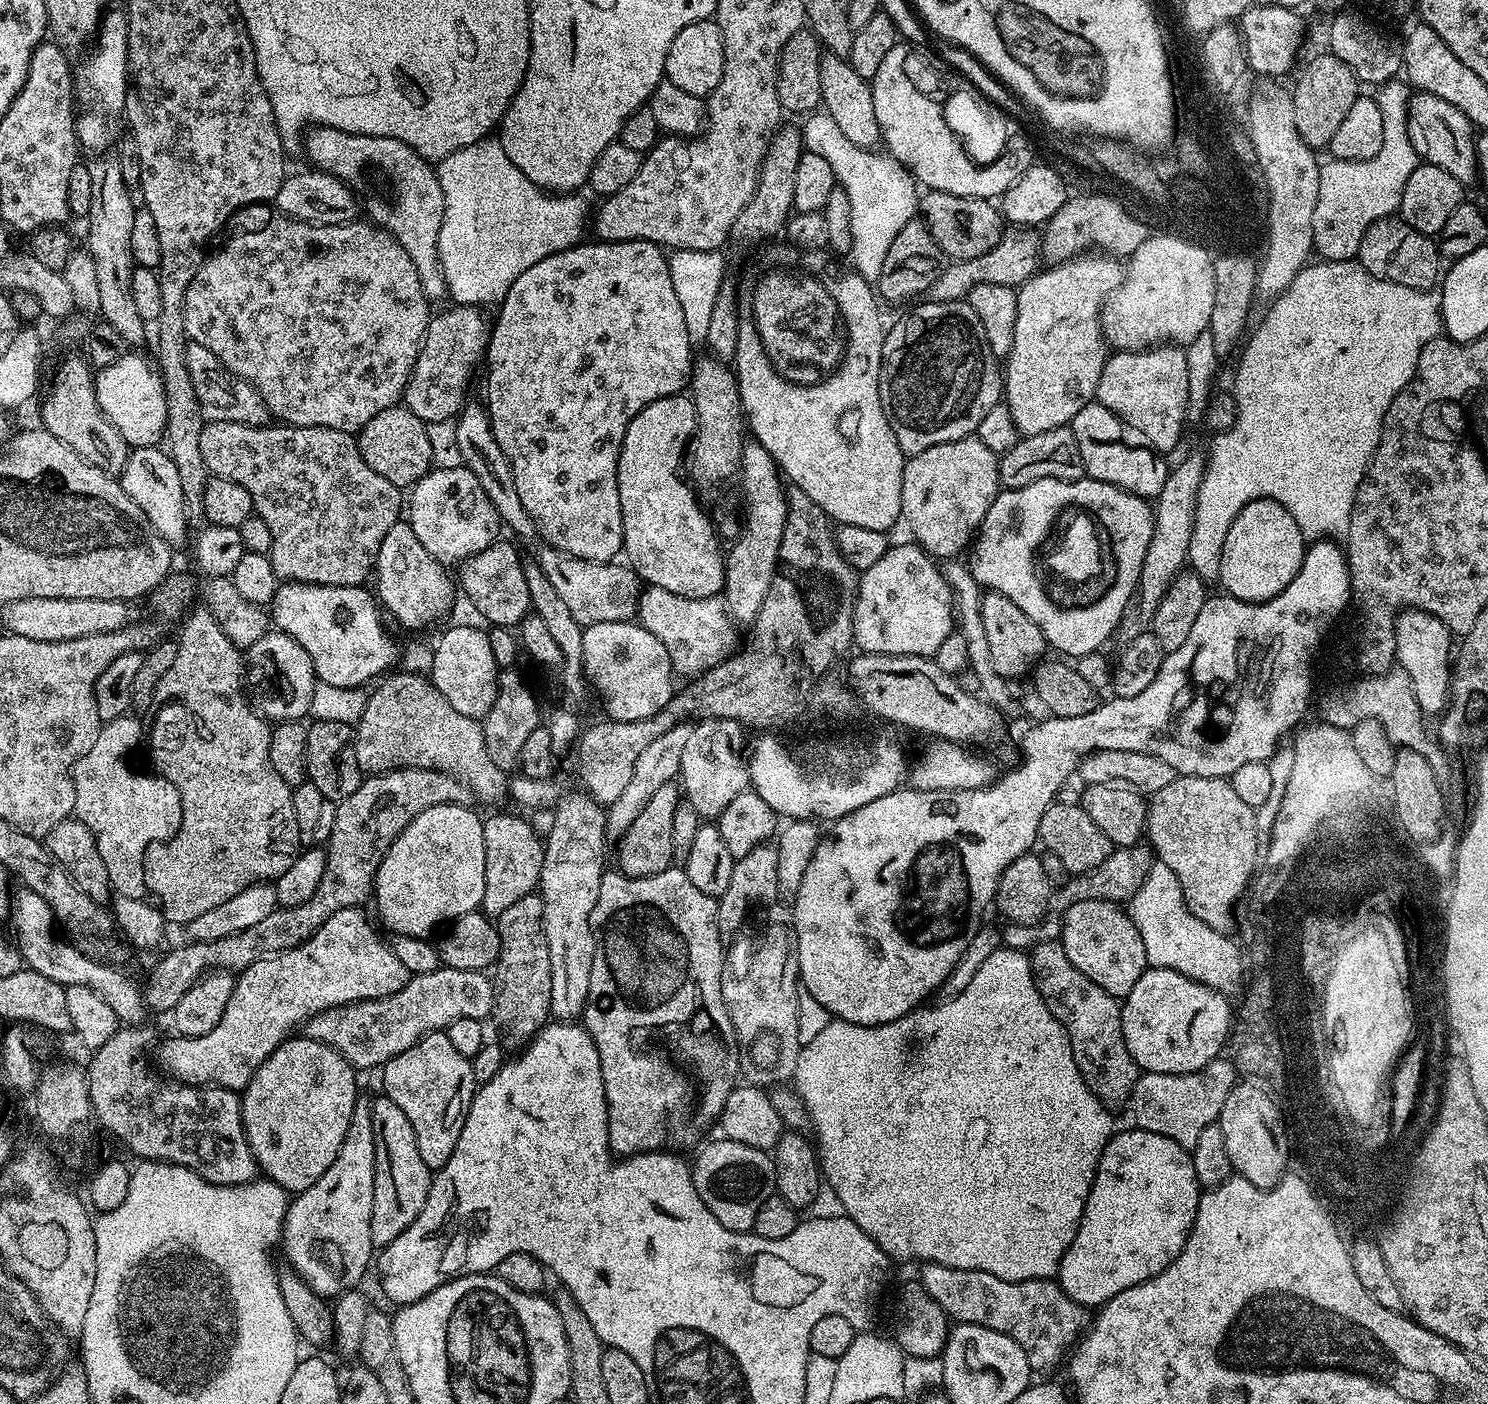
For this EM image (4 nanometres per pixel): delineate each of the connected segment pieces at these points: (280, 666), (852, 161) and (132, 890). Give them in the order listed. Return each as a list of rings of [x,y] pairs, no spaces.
[[[270,630],[262,638],[258,638],[254,646],[247,648],[246,664],[246,680],[250,685],[255,707],[269,721],[303,721],[309,715],[310,702],[314,698],[318,681],[310,654],[306,654],[306,650],[302,650],[302,646],[294,642],[294,638],[282,631]]]
[[[817,110],[803,117],[800,128],[803,151],[822,154],[830,162],[836,183],[846,190],[850,198],[850,233],[853,234],[850,253],[851,267],[863,280],[875,282],[882,274],[882,262],[890,250],[898,230],[906,226],[918,212],[918,185],[911,172],[893,156],[854,146],[828,113]]]
[[[125,714],[101,723],[98,739],[94,746],[78,758],[72,768],[72,781],[74,782],[74,816],[82,821],[98,842],[98,854],[102,854],[102,862],[106,865],[106,874],[110,874],[110,886],[116,896],[125,896],[135,900],[143,900],[149,895],[144,873],[144,855],[152,844],[163,844],[176,835],[182,822],[182,802],[175,786],[159,774],[147,776],[144,772],[135,772],[128,759],[136,752],[140,744],[140,724]]]

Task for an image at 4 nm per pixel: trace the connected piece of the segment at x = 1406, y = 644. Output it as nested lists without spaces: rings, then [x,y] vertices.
[[[1405,610],[1396,618],[1396,663],[1409,674],[1414,696],[1420,696],[1418,706],[1424,714],[1443,713],[1449,703],[1449,691],[1444,686],[1444,640],[1452,637],[1447,626],[1428,612]]]

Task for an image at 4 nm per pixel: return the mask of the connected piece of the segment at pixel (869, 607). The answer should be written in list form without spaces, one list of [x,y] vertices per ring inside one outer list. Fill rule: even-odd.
[[[893,543],[886,554],[878,558],[878,562],[874,562],[874,566],[859,573],[860,589],[856,592],[852,639],[861,653],[932,658],[935,657],[938,646],[942,646],[944,639],[954,631],[952,594],[941,572],[941,565],[919,544],[907,543]]]

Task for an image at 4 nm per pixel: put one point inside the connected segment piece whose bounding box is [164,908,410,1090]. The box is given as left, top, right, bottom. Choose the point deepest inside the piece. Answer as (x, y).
(345, 961)

